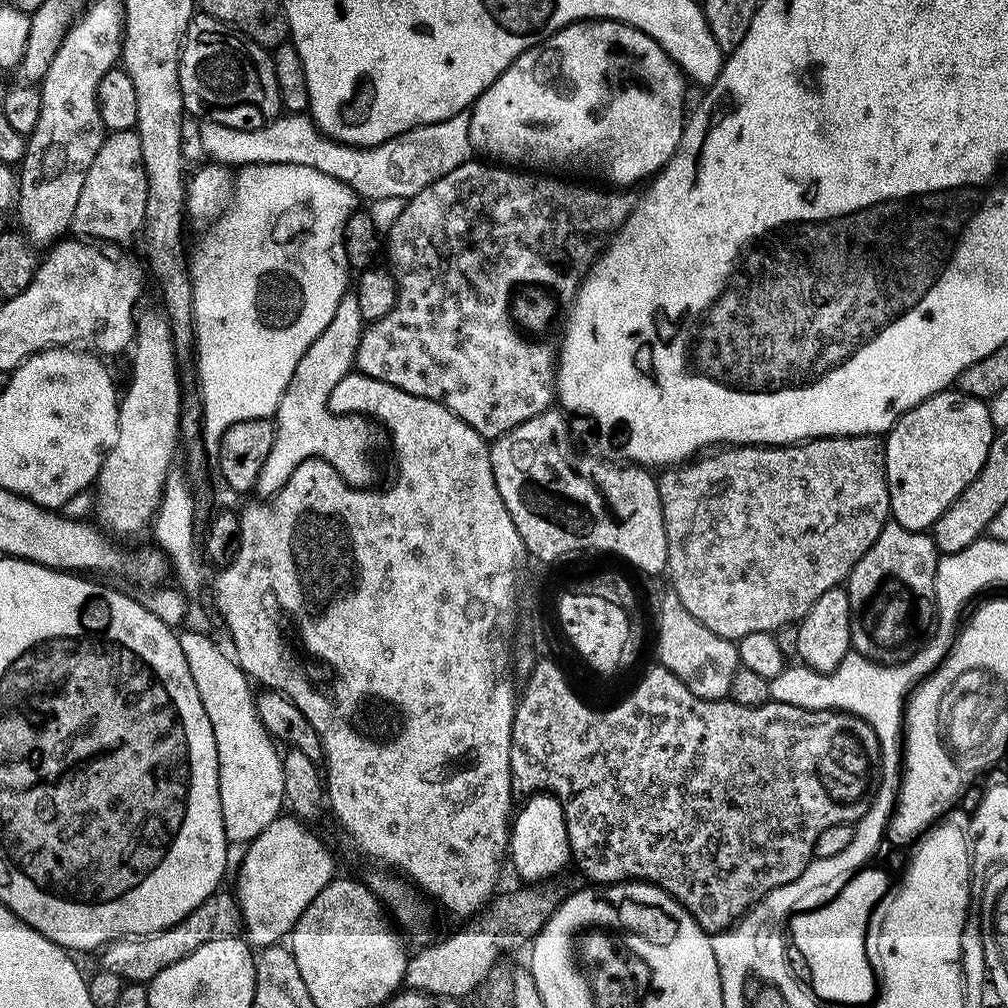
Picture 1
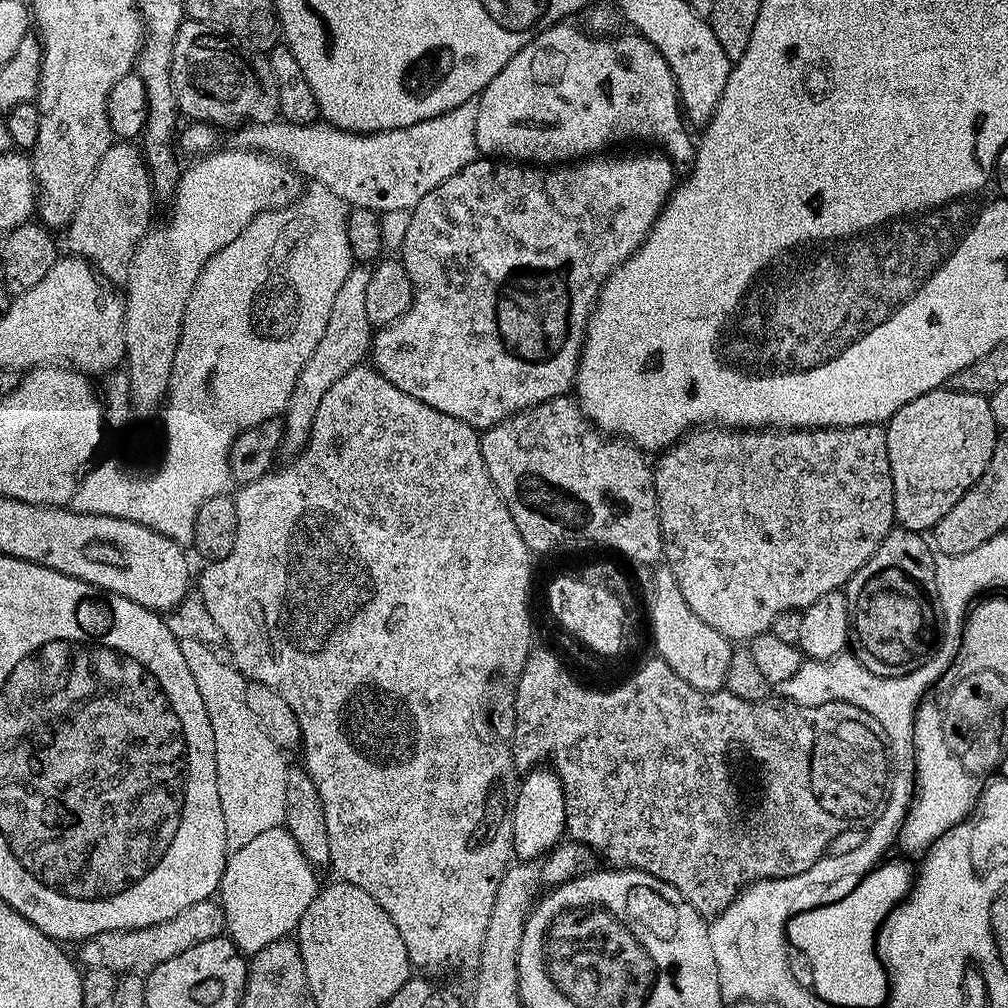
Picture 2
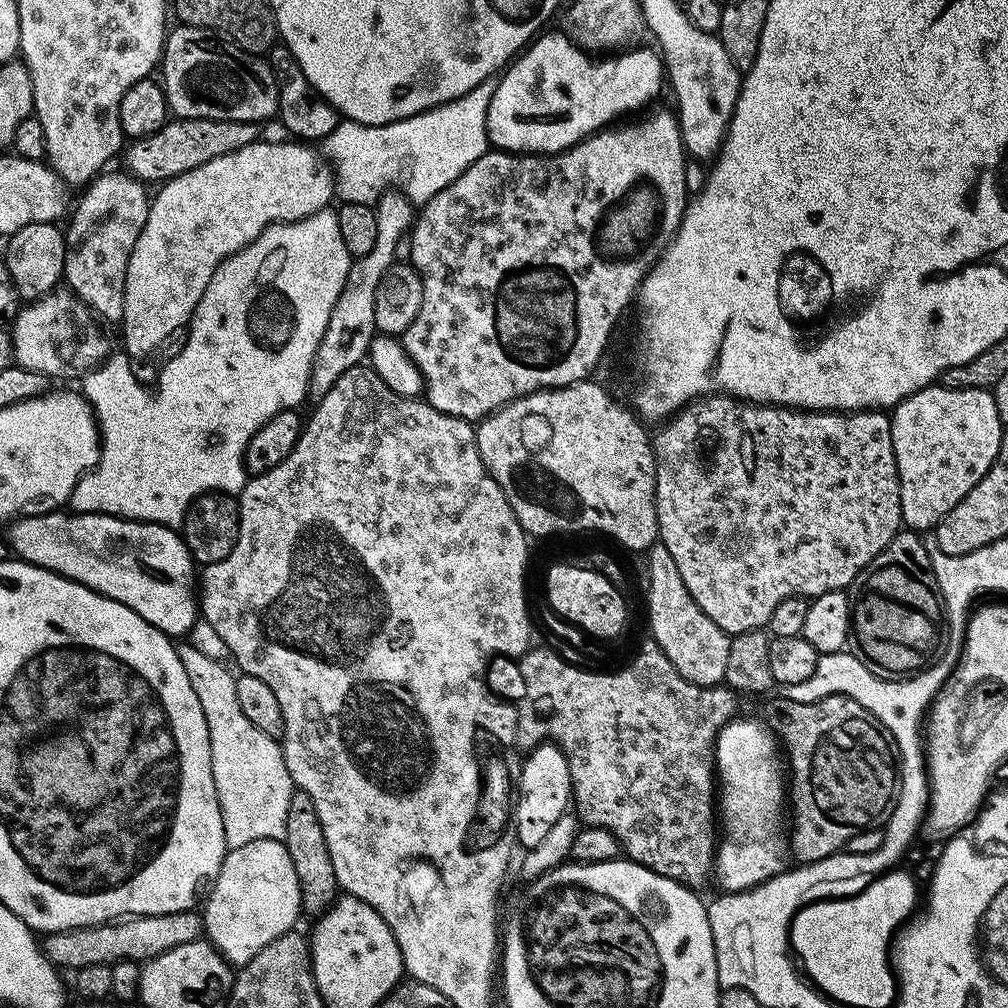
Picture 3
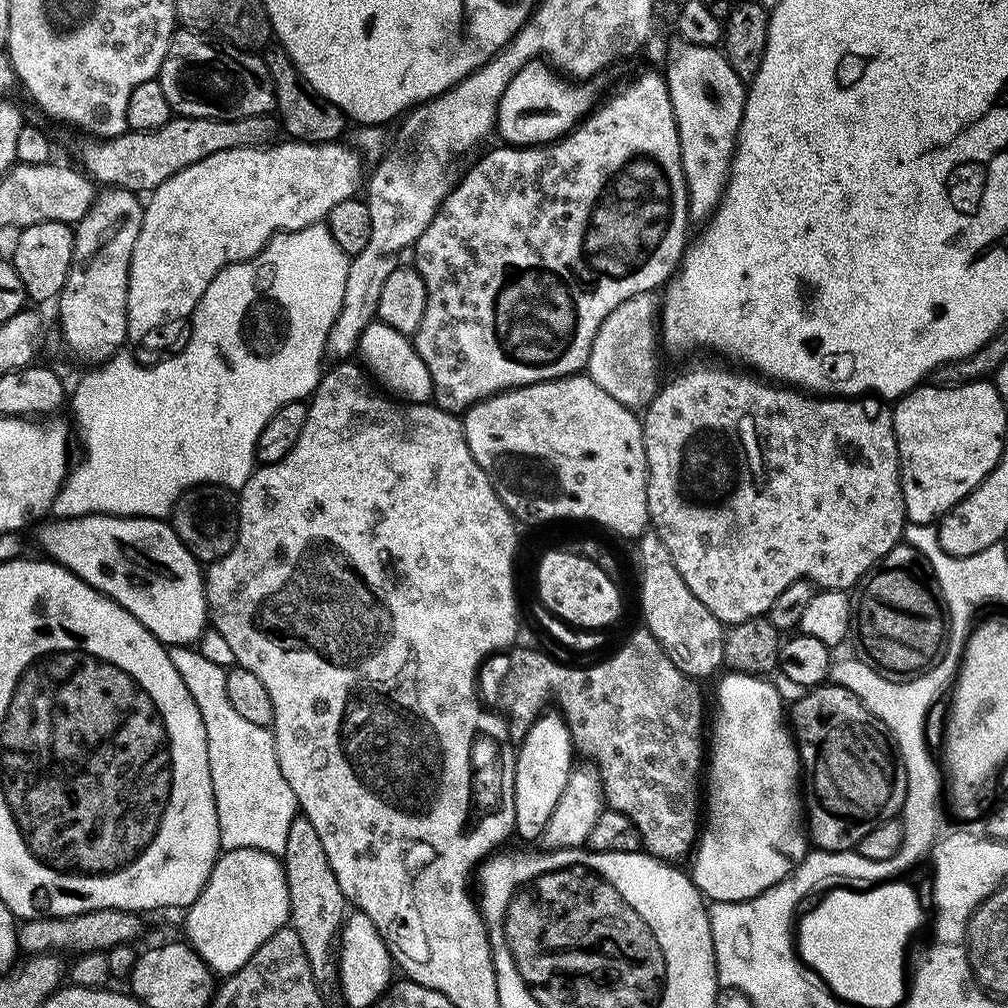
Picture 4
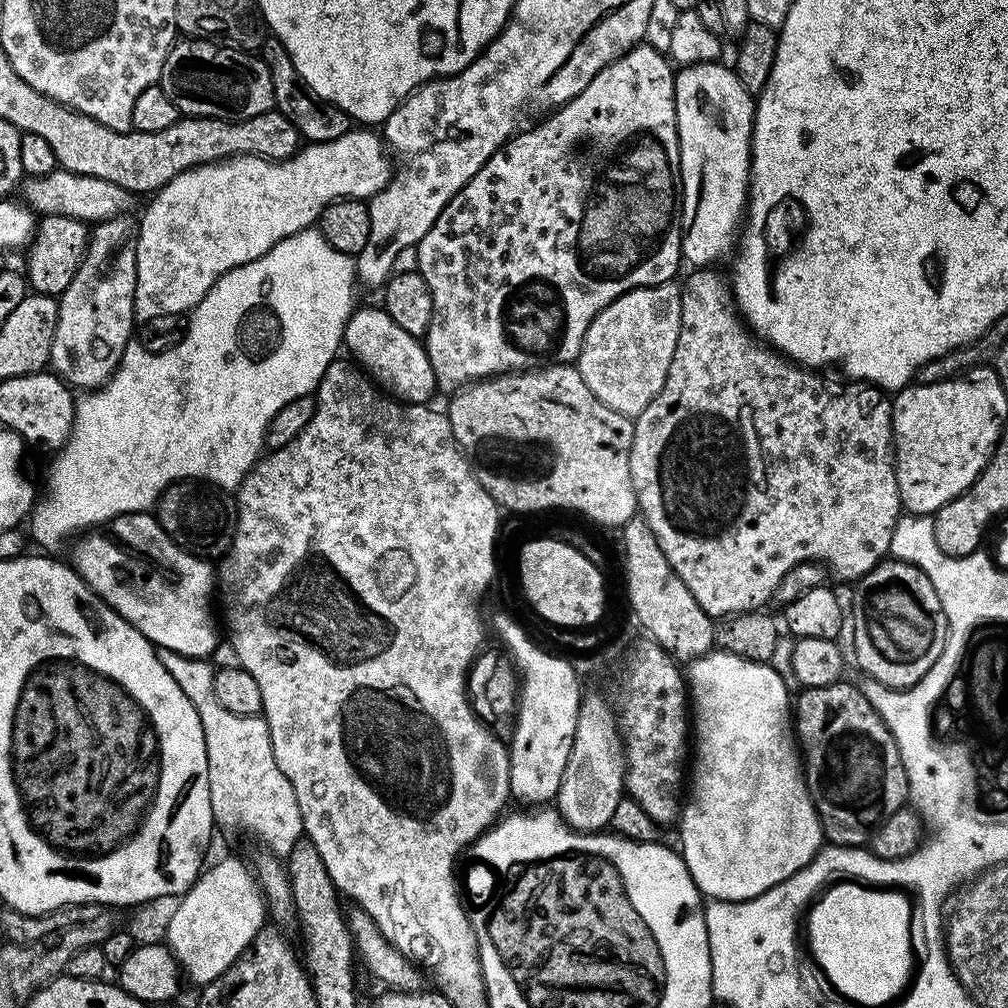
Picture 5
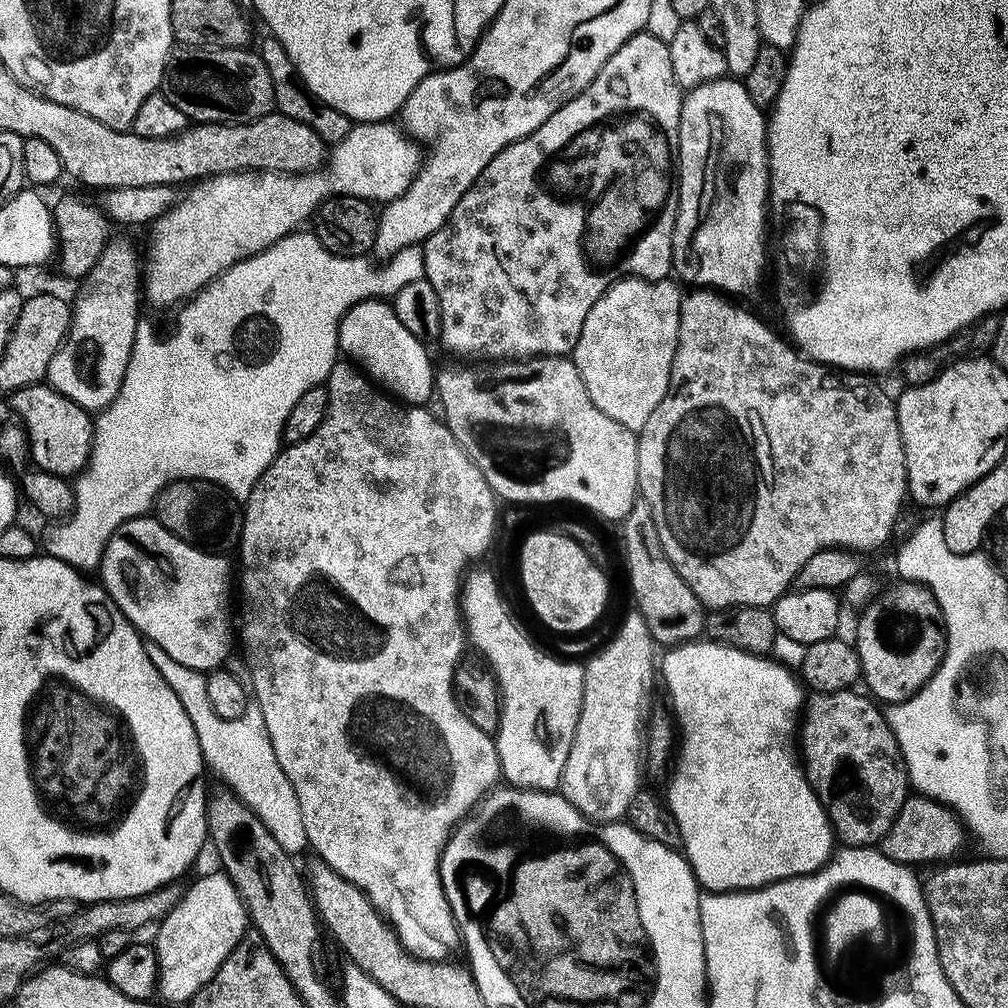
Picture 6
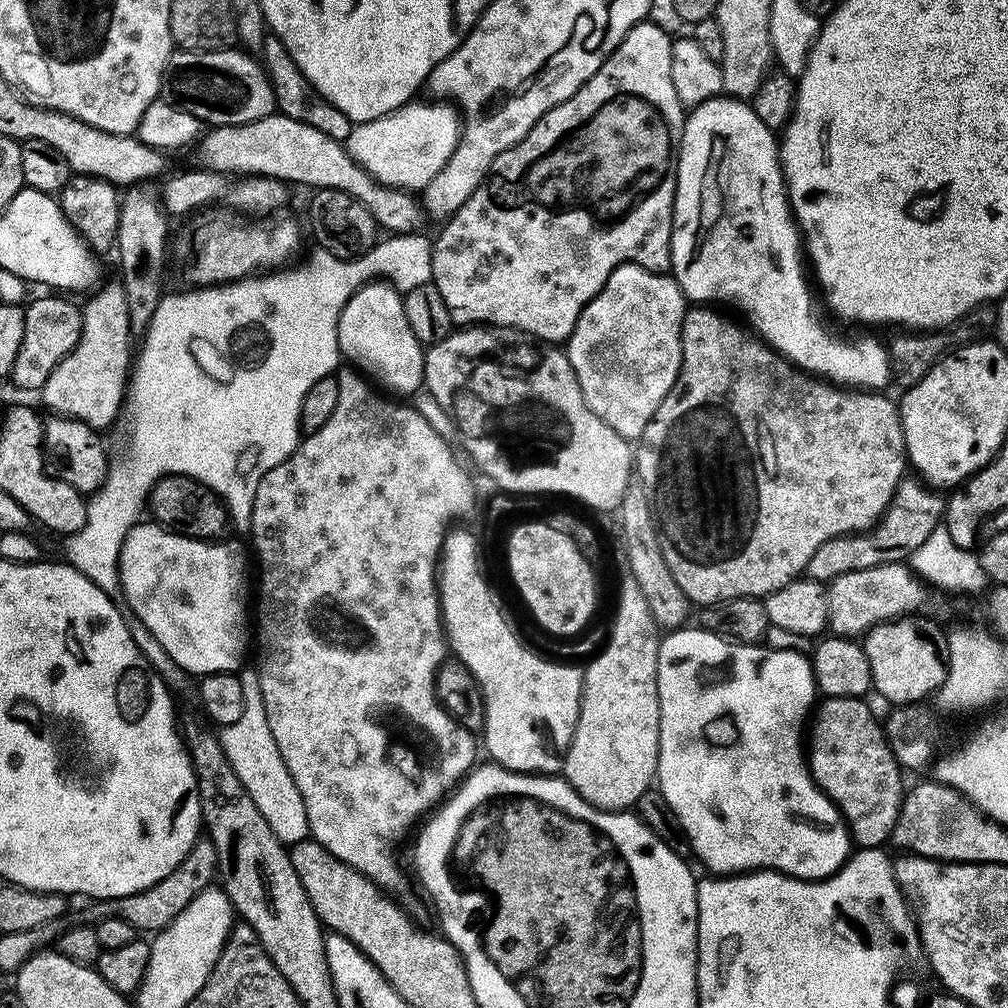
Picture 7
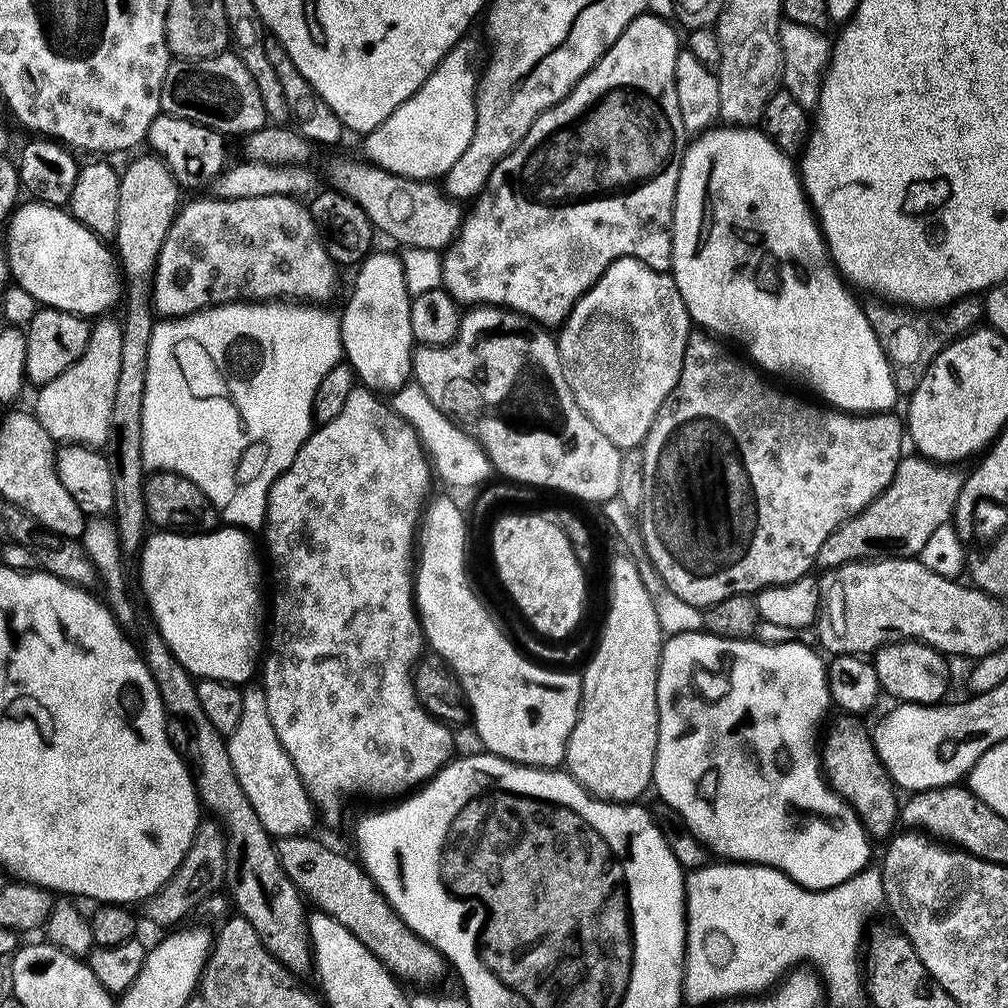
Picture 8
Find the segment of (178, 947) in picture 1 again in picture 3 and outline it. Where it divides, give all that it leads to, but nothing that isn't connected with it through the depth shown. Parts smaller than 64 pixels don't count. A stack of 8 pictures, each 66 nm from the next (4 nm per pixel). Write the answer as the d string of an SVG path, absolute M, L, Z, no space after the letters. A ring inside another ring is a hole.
M189 910L157 916L130 916L95 924L89 928L76 928L65 932L50 932L43 937L42 947L57 969L75 970L87 964L117 964L120 960L143 962L153 960L174 946L186 946L202 936L202 916L199 911Z

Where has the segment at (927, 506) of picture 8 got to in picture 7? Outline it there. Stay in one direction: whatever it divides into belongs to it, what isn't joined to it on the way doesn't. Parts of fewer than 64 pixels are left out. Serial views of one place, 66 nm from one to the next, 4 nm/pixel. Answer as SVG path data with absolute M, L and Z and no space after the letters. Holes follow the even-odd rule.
M919 479L901 480L896 493L892 495L892 501L875 527L851 536L830 538L830 542L822 542L822 546L814 550L814 558L810 558L806 569L807 579L830 582L854 570L870 570L874 566L907 561L941 523L945 501L939 500L935 495L939 496Z

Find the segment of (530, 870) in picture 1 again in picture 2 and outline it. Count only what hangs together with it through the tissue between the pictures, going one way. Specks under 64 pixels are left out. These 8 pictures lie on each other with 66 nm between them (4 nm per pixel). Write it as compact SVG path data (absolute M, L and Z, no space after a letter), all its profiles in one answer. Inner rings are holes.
M537 766L525 776L528 777L519 781L512 815L512 851L521 861L540 860L560 844L565 835L564 791L556 773L547 766Z

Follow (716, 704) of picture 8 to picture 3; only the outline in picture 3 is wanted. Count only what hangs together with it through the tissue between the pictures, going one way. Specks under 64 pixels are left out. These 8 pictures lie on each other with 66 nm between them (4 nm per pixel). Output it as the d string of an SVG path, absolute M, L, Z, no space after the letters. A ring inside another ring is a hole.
M733 720L720 731L720 736L716 739L716 775L718 777L718 824L722 829L716 845L716 855L714 857L714 880L721 884L725 893L744 892L748 888L753 888L756 884L764 884L771 876L777 876L779 872L785 871L789 867L790 861L790 840L786 835L786 764L782 759L782 748L775 735L770 734L767 727L764 728L756 720Z

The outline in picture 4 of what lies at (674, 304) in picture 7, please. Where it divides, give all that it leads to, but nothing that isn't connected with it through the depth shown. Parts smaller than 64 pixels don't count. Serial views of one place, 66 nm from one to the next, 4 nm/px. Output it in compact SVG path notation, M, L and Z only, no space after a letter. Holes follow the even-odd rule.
M643 292L622 302L622 306L618 306L618 310L610 310L610 318L598 326L598 334L594 334L594 342L590 346L586 375L598 382L598 386L602 386L610 398L618 398L618 402L633 410L647 406L661 383L662 340L658 335L660 309L657 297L650 292Z

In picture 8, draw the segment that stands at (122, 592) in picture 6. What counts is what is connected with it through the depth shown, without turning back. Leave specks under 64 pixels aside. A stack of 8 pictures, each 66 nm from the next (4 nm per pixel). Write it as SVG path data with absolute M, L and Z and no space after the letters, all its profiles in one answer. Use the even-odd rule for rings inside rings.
M220 526L203 534L185 534L175 530L156 530L153 533L143 541L138 553L140 588L152 611L151 623L162 634L166 646L170 646L174 658L178 658L193 677L225 680L228 684L244 686L252 671L255 668L257 671L258 653L262 648L260 560L248 537L251 535L235 526Z

